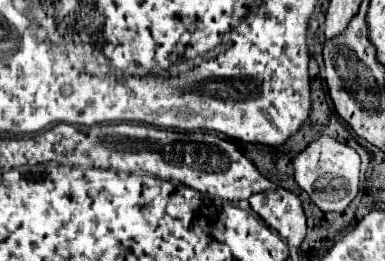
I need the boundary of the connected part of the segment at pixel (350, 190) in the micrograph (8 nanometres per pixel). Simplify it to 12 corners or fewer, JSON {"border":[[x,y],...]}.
{"border":[[330,135],[292,159],[294,179],[322,211],[360,189],[360,155]]}

